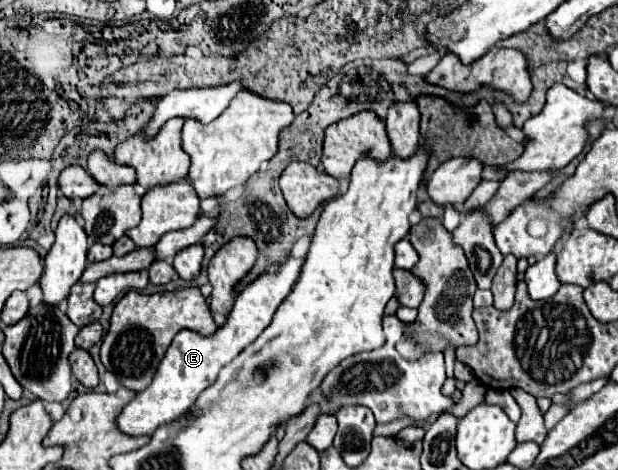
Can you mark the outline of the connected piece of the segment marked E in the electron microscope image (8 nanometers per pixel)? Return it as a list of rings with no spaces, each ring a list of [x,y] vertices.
[[[288,257],[280,265],[280,271],[276,275],[264,273],[250,287],[242,289],[236,297],[234,309],[226,325],[220,327],[212,337],[196,337],[196,333],[186,329],[180,331],[168,347],[162,363],[158,365],[152,383],[144,391],[136,393],[136,397],[116,417],[118,429],[132,437],[152,435],[156,427],[164,425],[166,421],[176,421],[176,417],[182,417],[194,405],[198,395],[216,381],[220,369],[228,365],[242,349],[246,349],[258,337],[258,333],[266,329],[266,325],[272,321],[272,315],[276,313],[276,307],[286,299],[292,285],[296,283],[302,261],[304,259]]]

